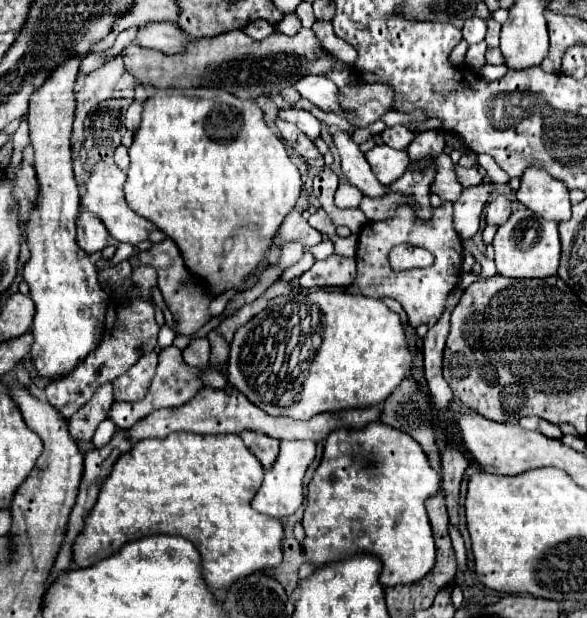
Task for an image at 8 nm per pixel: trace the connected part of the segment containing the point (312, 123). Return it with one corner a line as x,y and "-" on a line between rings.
280,107
278,109
278,117
284,121
292,121
296,123
310,139
320,137
320,121
306,109
298,109
298,107

